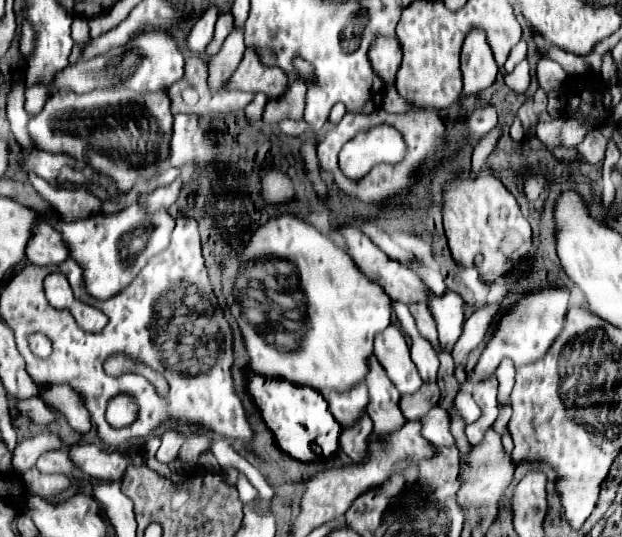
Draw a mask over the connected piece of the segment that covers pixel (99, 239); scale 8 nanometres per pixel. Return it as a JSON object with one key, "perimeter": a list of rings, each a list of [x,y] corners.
{"perimeter":[[[131,205],[113,215],[97,213],[77,223],[59,221],[55,227],[63,235],[63,241],[69,249],[69,259],[73,259],[83,269],[87,295],[97,301],[107,301],[131,285],[149,259],[169,245],[175,219],[165,209],[157,211],[155,215],[147,215],[137,205]]]}

